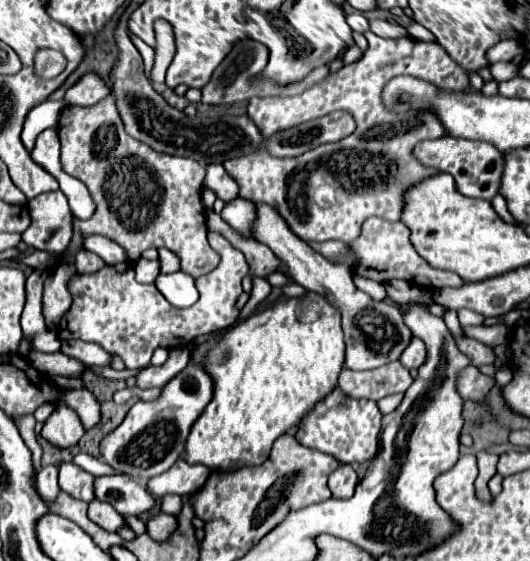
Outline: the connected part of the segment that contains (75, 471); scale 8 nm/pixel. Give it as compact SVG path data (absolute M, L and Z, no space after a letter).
M62 462L58 468L58 486L72 498L90 502L94 500L94 476L78 468L74 462Z

